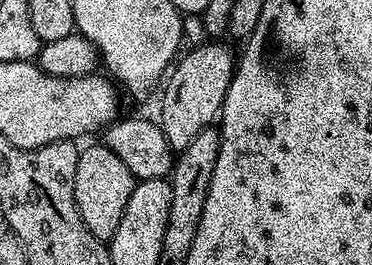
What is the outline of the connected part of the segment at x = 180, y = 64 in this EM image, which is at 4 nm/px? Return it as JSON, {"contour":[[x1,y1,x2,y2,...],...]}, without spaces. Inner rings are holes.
{"contour":[[224,43,208,44,212,45,200,45,188,54,185,52,175,62,162,85,164,94,160,97,158,124,174,151,185,149,190,143,194,143,196,136,217,120,220,109,224,106,232,73,236,69,237,58,234,53,232,57,226,46,220,45]]}

